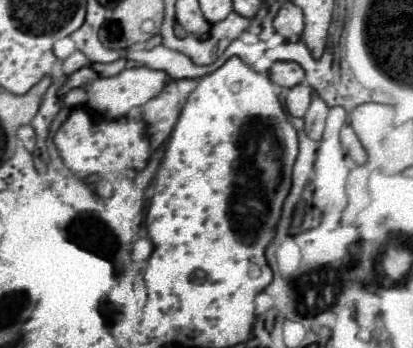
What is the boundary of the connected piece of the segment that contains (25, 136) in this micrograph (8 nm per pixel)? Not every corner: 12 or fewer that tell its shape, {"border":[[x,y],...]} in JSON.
{"border":[[21,126],[17,130],[19,140],[27,150],[35,148],[33,126]]}

